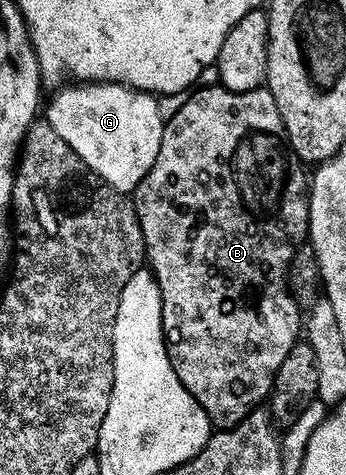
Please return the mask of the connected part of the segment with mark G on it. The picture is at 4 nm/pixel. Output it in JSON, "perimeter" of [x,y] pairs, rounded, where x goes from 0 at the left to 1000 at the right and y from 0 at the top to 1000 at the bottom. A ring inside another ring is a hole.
{"perimeter":[[[208,173],[176,183],[173,194],[139,219],[133,251],[145,265],[329,400],[379,408],[393,402],[399,383],[422,375],[448,333],[457,333],[457,307],[468,307],[468,274],[474,251],[460,244],[454,204],[434,194],[399,194],[364,177],[318,177],[309,173]]]}

